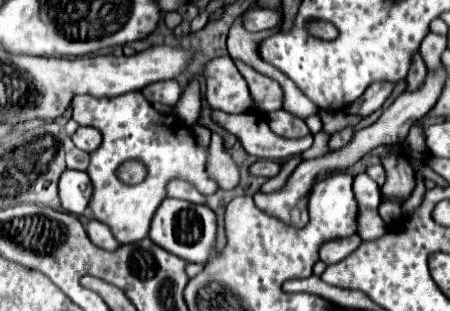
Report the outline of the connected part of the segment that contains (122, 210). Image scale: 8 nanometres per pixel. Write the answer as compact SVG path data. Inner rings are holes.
M126 92L114 98L76 96L72 100L72 118L80 126L98 128L104 136L100 148L90 154L88 176L94 184L88 210L92 218L110 226L118 244L134 244L148 236L150 220L166 198L166 184L172 178L192 182L202 194L214 194L218 184L206 174L208 150L196 146L194 134L174 114L162 114L140 92ZM126 160L142 160L148 176L142 184L128 186L116 178L116 168Z

